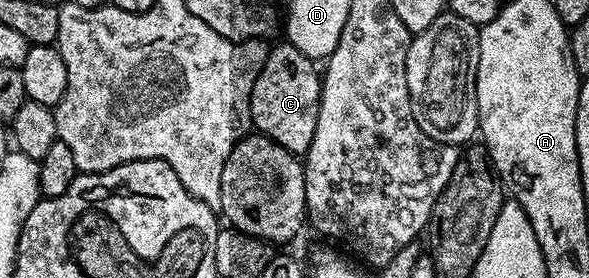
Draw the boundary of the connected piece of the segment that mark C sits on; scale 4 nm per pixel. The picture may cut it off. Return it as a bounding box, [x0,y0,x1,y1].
[252,42,321,154]

